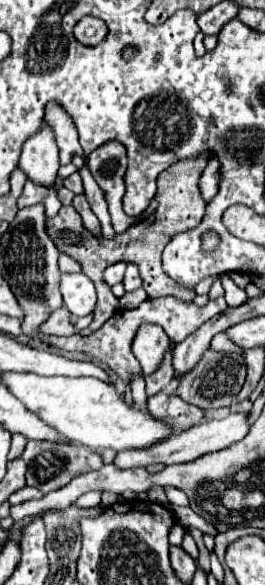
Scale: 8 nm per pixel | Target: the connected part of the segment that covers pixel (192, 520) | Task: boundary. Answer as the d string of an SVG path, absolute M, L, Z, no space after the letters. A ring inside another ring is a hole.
M170 506L170 510L172 510L172 514L174 514L174 518L176 518L176 522L178 522L180 526L184 526L184 528L192 526L192 528L198 528L198 530L202 530L202 532L208 532L208 534L212 534L212 536L218 534L216 530L212 530L210 524L206 524L206 522L204 522L198 514L194 514L190 508Z

